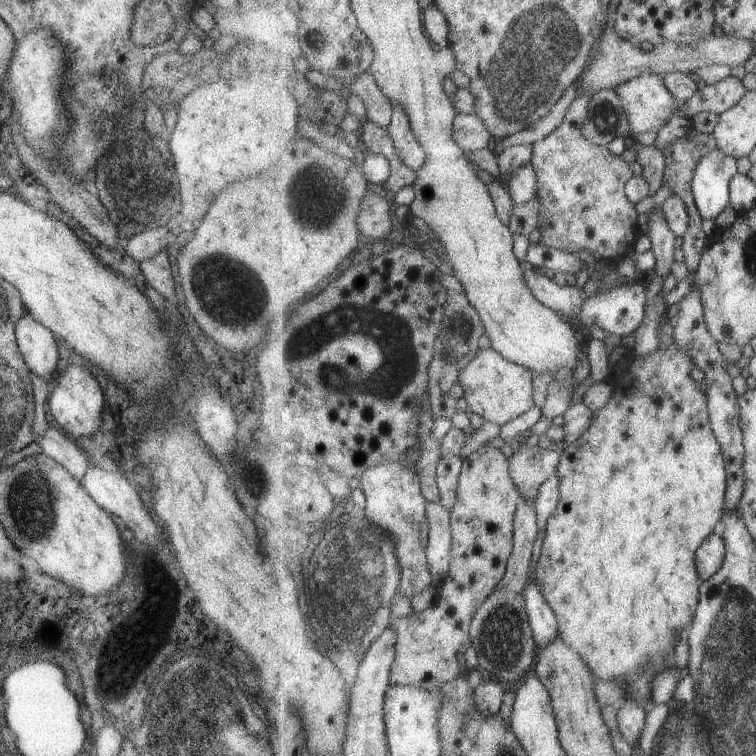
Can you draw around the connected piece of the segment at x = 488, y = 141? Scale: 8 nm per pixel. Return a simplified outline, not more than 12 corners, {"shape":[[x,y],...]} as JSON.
{"shape":[[457,113],[454,139],[465,152],[496,142],[477,114]]}

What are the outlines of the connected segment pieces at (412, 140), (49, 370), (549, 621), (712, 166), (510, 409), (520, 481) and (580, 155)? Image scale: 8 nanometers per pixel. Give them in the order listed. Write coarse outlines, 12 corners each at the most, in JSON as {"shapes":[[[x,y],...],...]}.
{"shapes":[[[394,104],[388,129],[399,158],[418,171],[426,148],[417,140],[410,116]],[[29,313],[14,325],[28,370],[52,385],[59,340]],[[536,576],[525,589],[538,648],[560,634],[554,608]],[[715,149],[692,182],[703,219],[730,205],[737,159]],[[491,348],[461,371],[471,412],[499,426],[525,414],[536,373]],[[515,447],[510,472],[522,498],[536,501],[562,453]],[[590,93],[535,143],[540,242],[598,261],[639,238],[633,176],[585,134]]]}

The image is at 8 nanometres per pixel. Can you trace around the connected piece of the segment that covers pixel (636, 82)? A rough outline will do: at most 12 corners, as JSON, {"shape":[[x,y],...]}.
{"shape":[[635,77],[620,94],[634,136],[680,108],[664,77]]}

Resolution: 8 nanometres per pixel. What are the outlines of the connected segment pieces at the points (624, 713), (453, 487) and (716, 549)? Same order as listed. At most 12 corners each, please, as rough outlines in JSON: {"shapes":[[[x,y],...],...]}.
{"shapes":[[[624,699],[617,705],[618,730],[637,749],[647,709]],[[460,455],[438,464],[440,502],[451,510],[458,499]],[[720,531],[697,549],[703,581],[721,570],[726,542]]]}

